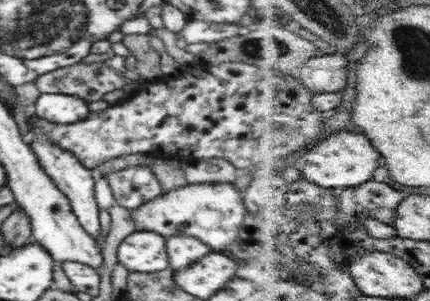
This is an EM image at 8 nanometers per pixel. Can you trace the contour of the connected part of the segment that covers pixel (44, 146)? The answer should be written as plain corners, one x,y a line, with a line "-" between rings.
27,119
29,126
29,132
32,134
30,148
35,152
36,158
39,160
39,165
43,167
43,171
53,179
53,183
59,187
59,192
63,193
69,203
71,203
71,208
73,213
77,217
77,221
81,223
81,226
91,238
99,240
99,235
101,235
101,226
99,218
99,209
97,201
94,196
94,181
95,179
92,176
92,169
87,168
86,166
81,165
77,158
74,158
69,152
58,148
49,142
45,138
45,134
39,130
35,130
33,126
33,120

